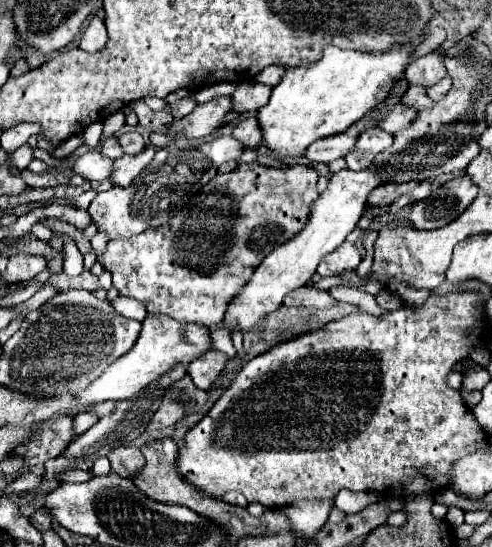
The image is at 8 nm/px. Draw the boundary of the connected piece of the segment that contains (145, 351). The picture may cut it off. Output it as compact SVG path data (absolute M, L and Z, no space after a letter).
M158 314L158 316L146 316L142 322L142 332L134 348L118 358L114 364L108 366L108 370L96 378L84 392L76 394L78 404L98 404L106 400L128 400L142 388L146 388L150 382L158 380L162 374L170 372L176 366L188 366L192 360L200 358L204 352L212 350L210 340L210 328L206 324L182 324L170 316Z

